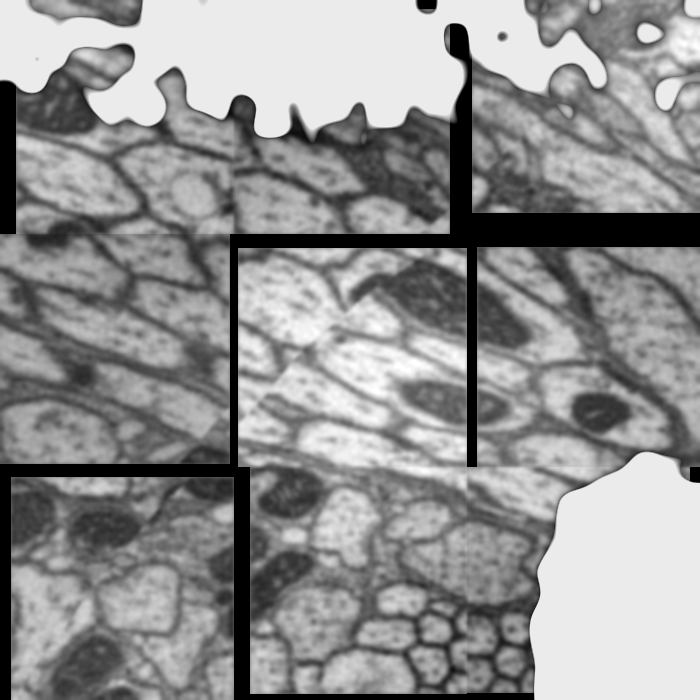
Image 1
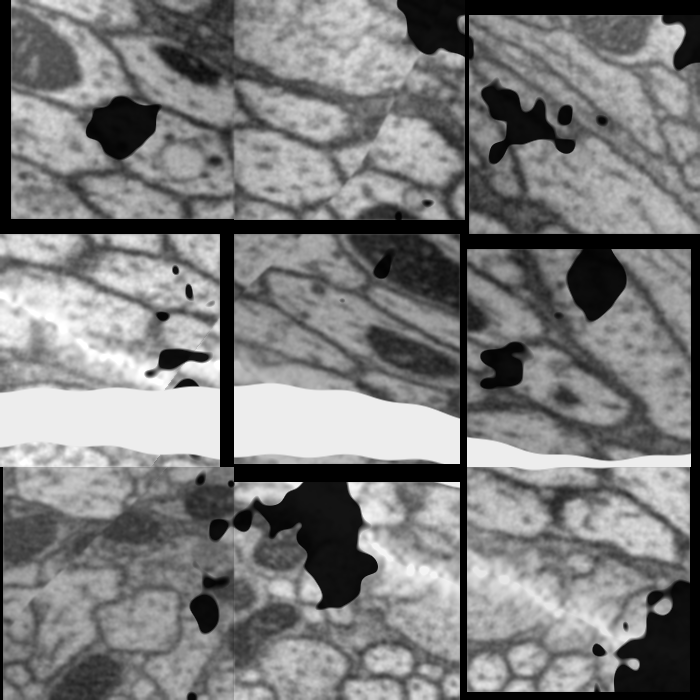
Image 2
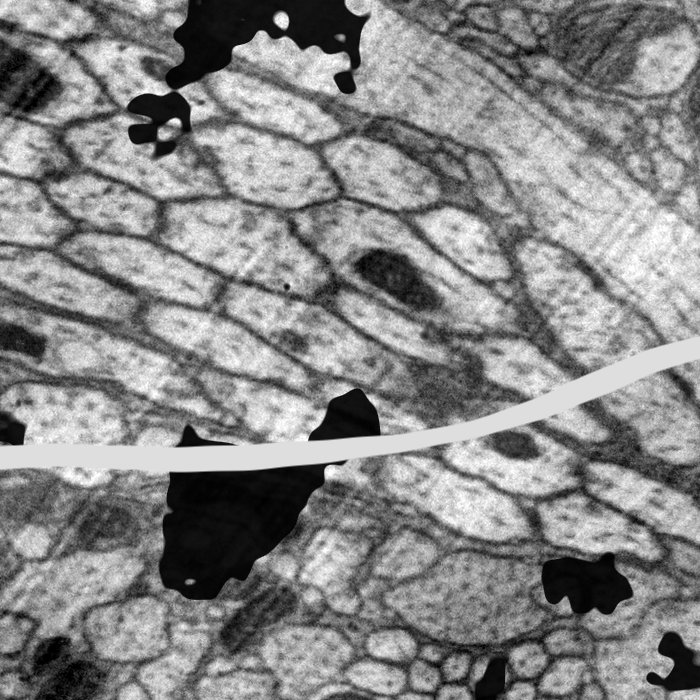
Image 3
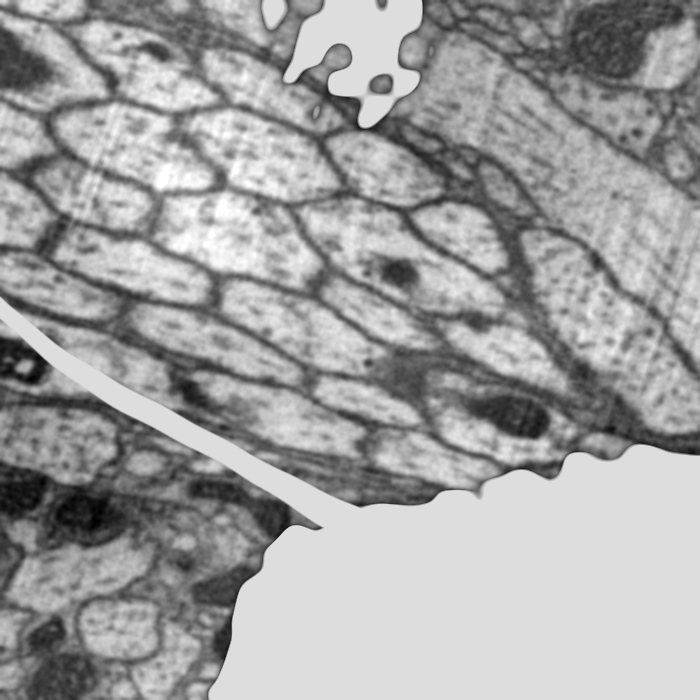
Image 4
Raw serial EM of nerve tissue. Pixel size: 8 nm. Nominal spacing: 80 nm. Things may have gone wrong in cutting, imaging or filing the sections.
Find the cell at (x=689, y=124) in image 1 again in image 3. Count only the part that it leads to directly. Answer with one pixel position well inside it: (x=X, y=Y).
(x=670, y=175)

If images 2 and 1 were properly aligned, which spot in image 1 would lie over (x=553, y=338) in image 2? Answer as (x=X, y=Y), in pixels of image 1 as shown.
(x=582, y=353)

